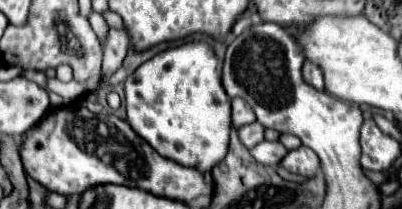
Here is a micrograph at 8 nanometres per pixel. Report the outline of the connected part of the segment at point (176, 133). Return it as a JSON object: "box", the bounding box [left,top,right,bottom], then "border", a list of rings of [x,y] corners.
{"box":[125,43,231,173],"border":[[[205,43],[167,49],[145,61],[125,81],[127,121],[159,155],[209,173],[225,155],[231,131],[231,101],[221,85],[219,63]]]}

